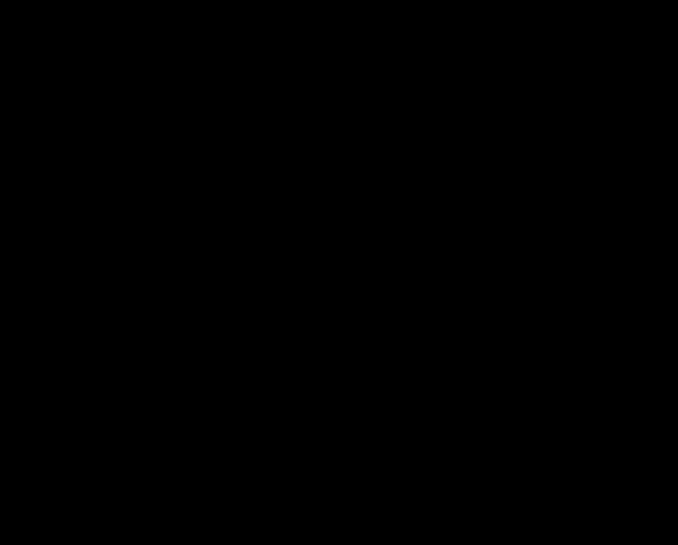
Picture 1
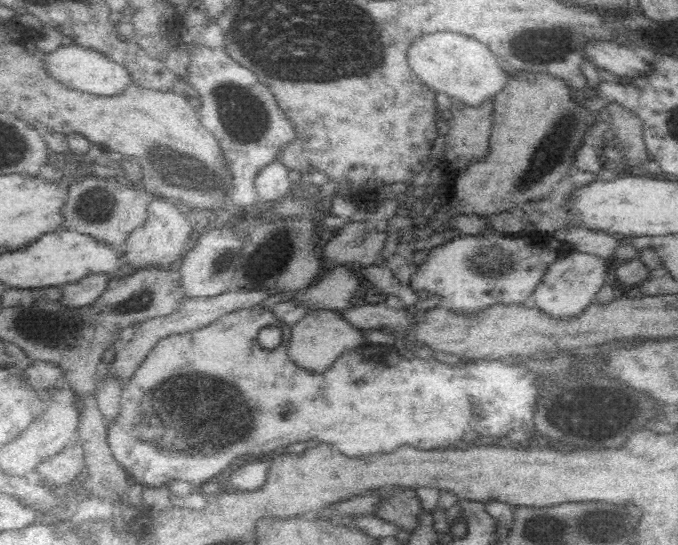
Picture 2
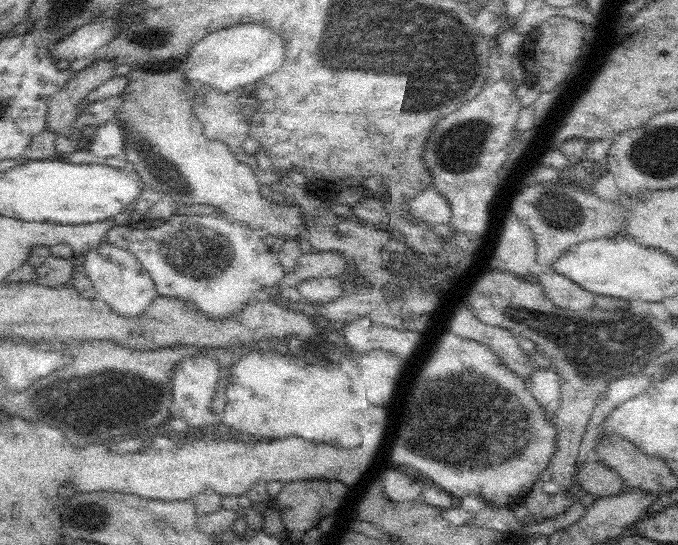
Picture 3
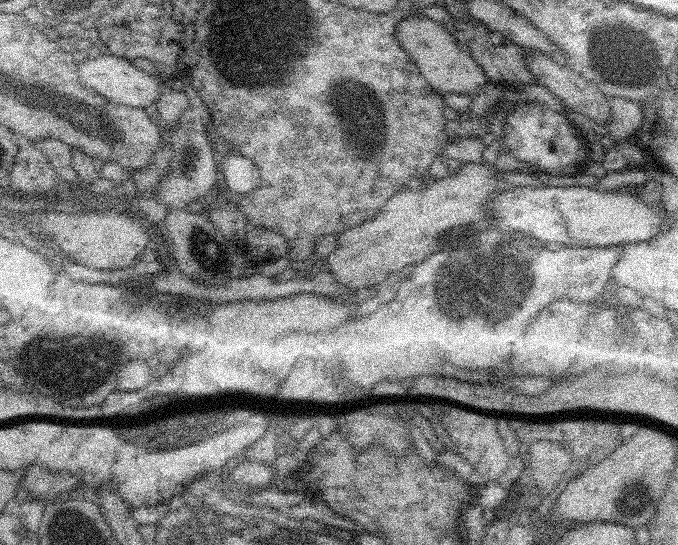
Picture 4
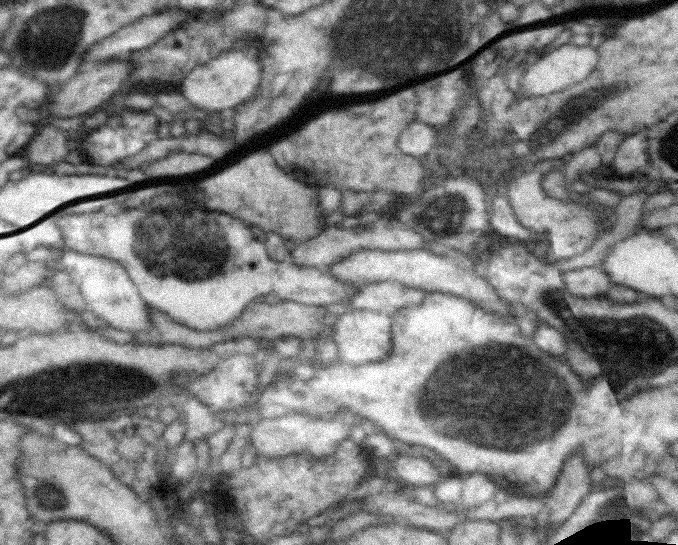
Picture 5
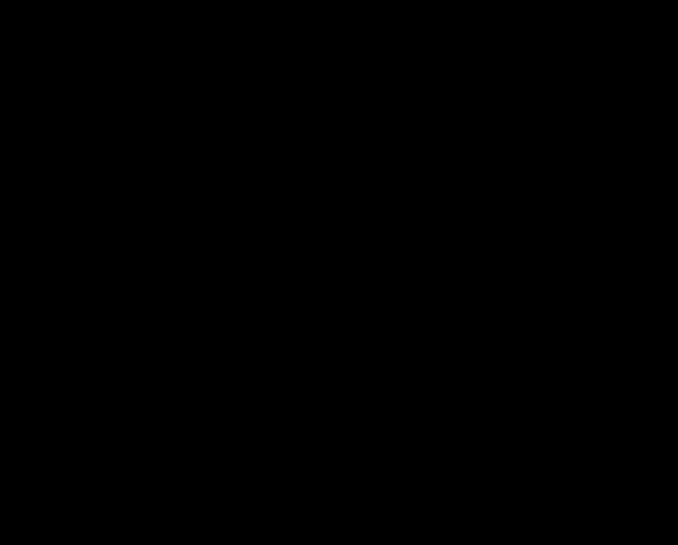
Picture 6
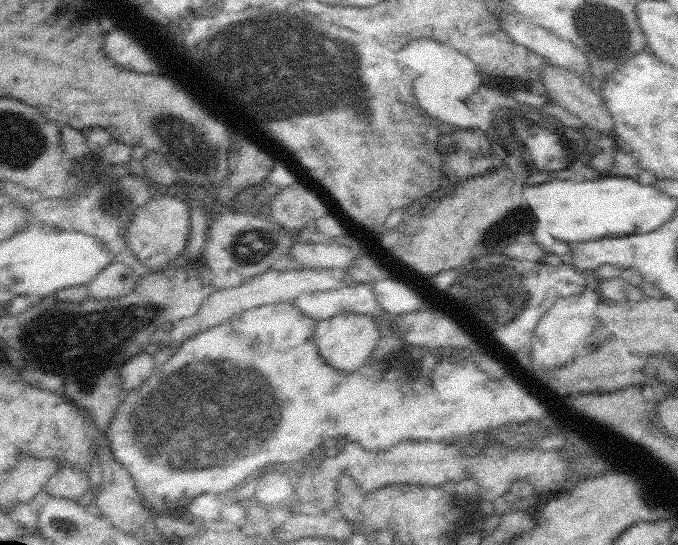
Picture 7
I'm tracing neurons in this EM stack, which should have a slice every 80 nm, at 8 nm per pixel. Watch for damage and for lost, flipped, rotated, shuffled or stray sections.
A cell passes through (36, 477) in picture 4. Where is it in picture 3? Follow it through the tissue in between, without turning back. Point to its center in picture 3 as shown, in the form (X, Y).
(597, 479)

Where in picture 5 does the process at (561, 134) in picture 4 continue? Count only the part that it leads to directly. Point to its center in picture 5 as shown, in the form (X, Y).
(125, 133)

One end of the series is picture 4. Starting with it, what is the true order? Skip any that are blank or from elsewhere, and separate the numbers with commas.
4, 5, 7, 3, 2

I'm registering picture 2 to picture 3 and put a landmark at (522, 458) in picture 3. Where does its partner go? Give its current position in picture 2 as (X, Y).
(133, 450)

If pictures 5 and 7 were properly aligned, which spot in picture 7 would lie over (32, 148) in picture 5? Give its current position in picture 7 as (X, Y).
(622, 153)

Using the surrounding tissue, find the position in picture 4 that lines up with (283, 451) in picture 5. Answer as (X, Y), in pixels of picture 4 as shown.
(397, 460)

